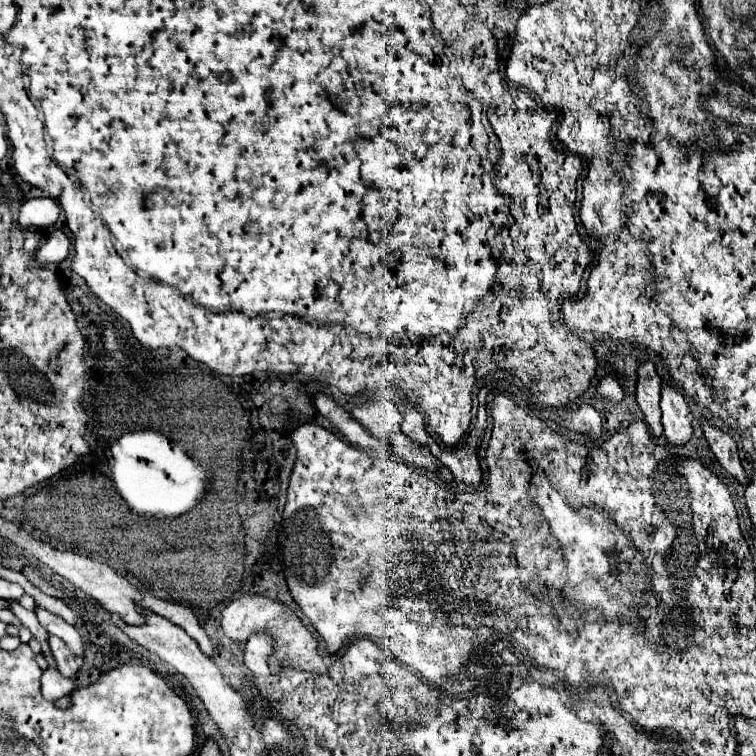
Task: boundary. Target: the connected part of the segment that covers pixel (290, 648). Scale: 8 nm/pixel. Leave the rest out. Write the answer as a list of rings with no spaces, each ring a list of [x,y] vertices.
[[[261,594],[241,596],[223,608],[221,628],[233,642],[239,642],[239,644],[247,642],[247,638],[255,632],[269,634],[273,638],[273,648],[275,648],[275,652],[269,658],[269,668],[273,674],[277,674],[275,670],[285,666],[313,672],[313,674],[327,674],[327,660],[319,654],[315,636],[301,624],[301,620],[293,614],[293,610],[281,602],[273,602],[271,598]]]

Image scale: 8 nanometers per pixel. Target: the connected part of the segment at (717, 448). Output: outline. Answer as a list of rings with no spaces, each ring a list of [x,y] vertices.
[[[707,420],[701,422],[701,428],[703,428],[703,434],[705,434],[705,438],[707,438],[707,442],[709,442],[709,448],[713,450],[717,462],[719,462],[739,484],[747,486],[751,480],[749,480],[749,476],[745,474],[745,470],[743,470],[743,466],[741,466],[741,460],[739,460],[739,456],[737,456],[737,446],[735,446],[733,436],[731,436],[727,430],[717,428],[717,426],[713,426],[713,424],[707,422]]]

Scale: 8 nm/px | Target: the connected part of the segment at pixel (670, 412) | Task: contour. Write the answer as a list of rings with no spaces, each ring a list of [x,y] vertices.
[[[663,384],[661,390],[661,410],[663,410],[663,428],[665,438],[671,446],[683,446],[693,434],[691,418],[689,418],[689,406],[683,398],[683,394],[669,384]]]

